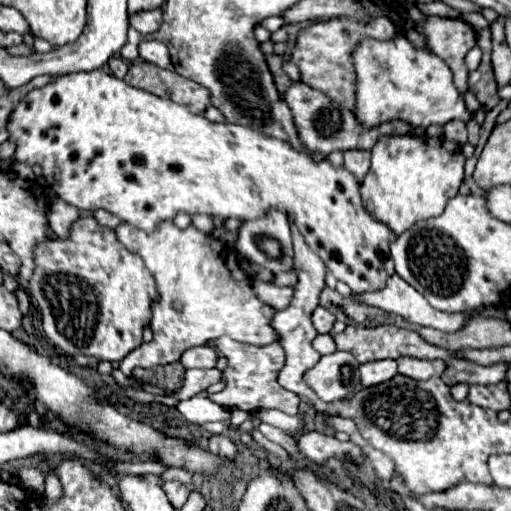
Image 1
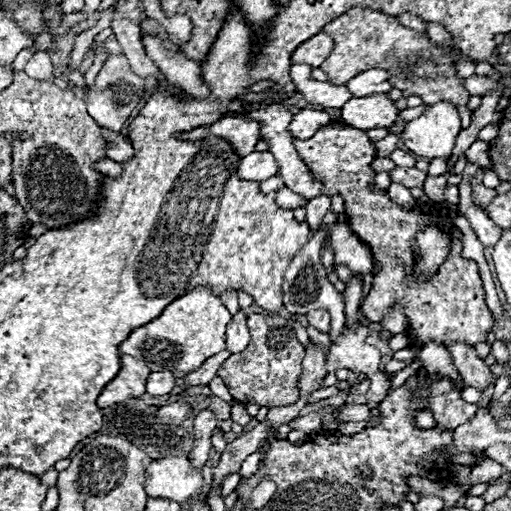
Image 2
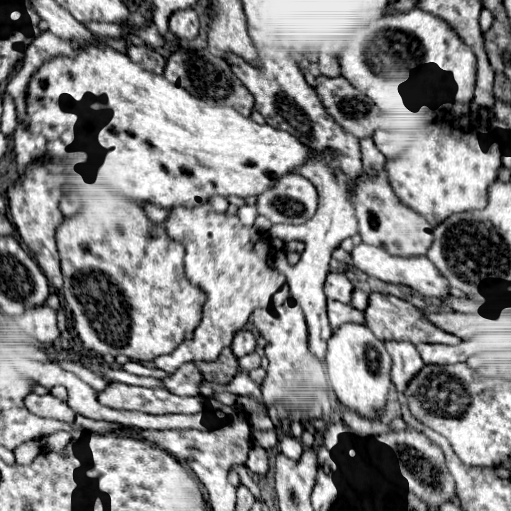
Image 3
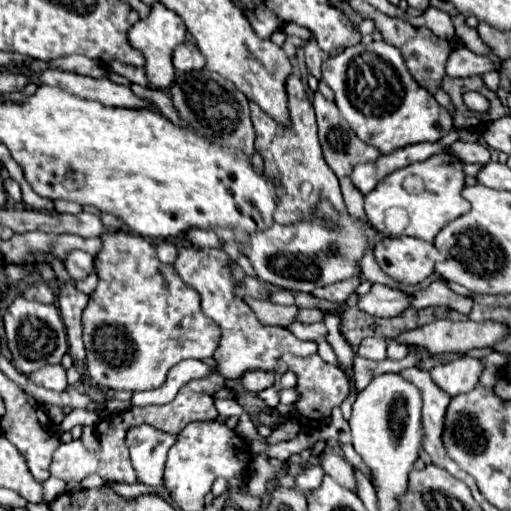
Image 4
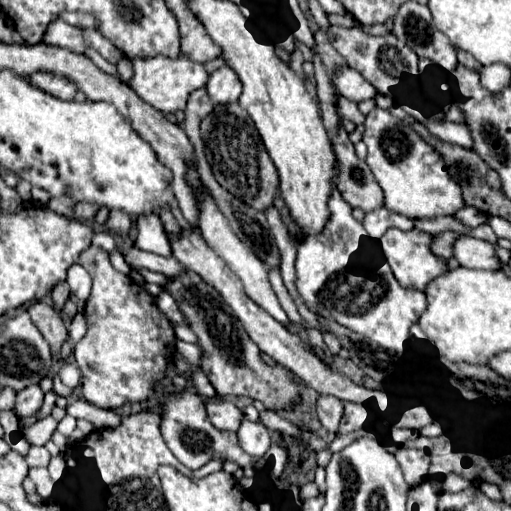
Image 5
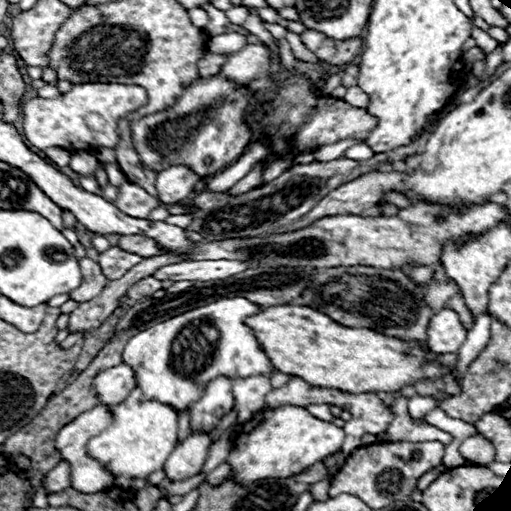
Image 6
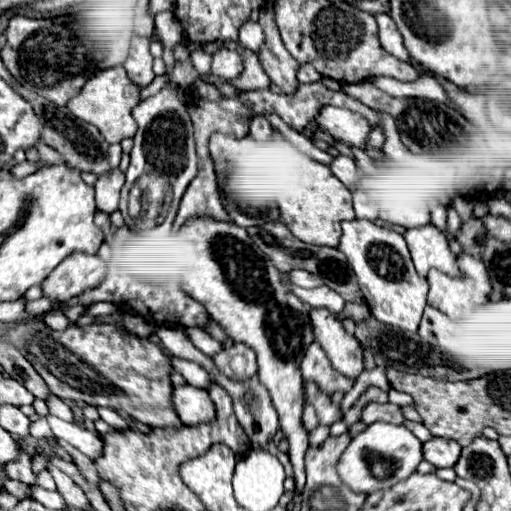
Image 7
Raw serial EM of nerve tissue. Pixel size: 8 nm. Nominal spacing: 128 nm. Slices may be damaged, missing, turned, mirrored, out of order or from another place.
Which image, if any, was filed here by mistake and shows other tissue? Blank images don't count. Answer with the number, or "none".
2

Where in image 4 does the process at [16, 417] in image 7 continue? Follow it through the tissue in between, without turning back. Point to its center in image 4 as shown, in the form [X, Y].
[53, 377]

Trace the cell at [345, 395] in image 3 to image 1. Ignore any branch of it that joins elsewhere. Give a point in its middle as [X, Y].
[334, 376]

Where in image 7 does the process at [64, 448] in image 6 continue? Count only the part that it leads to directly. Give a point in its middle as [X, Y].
[458, 300]

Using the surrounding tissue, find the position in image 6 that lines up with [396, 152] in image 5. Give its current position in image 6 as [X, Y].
[311, 449]

